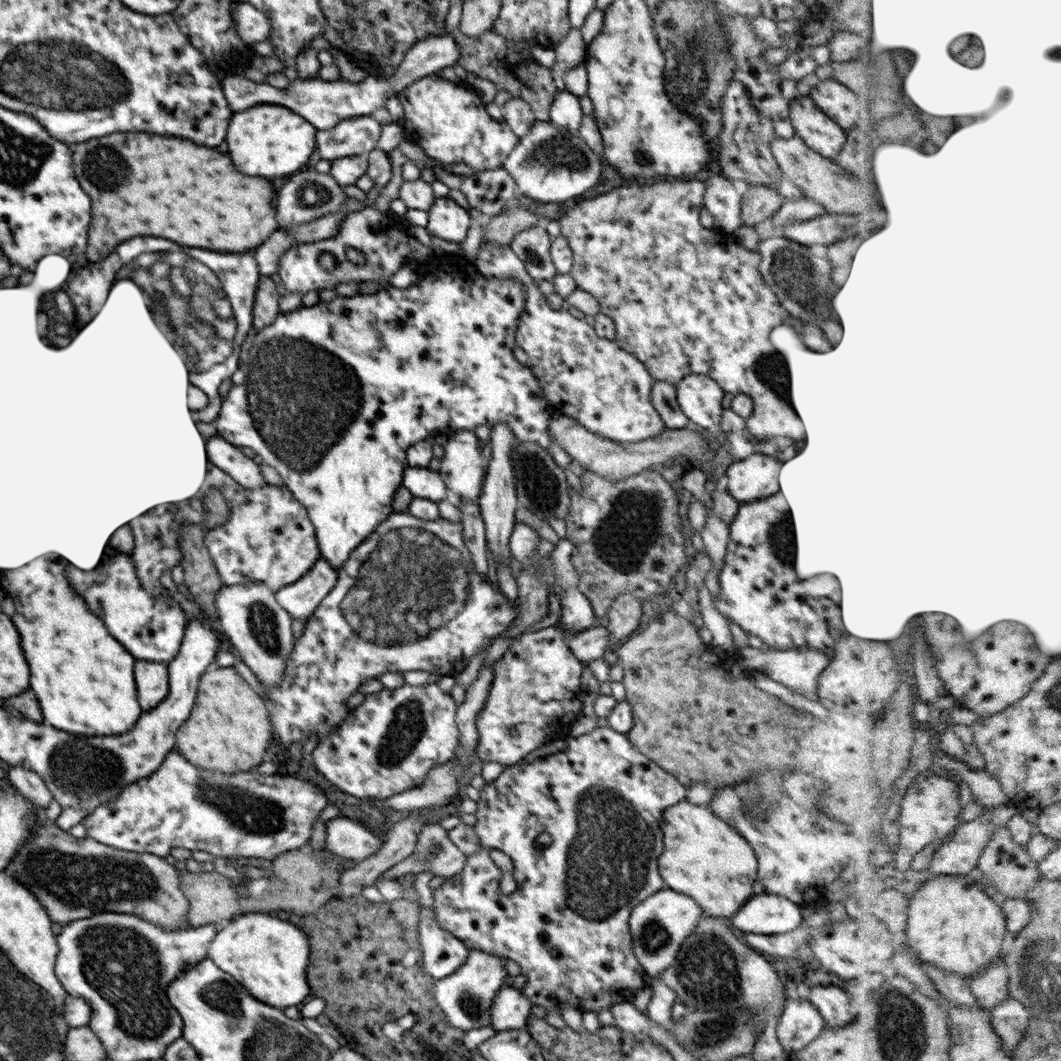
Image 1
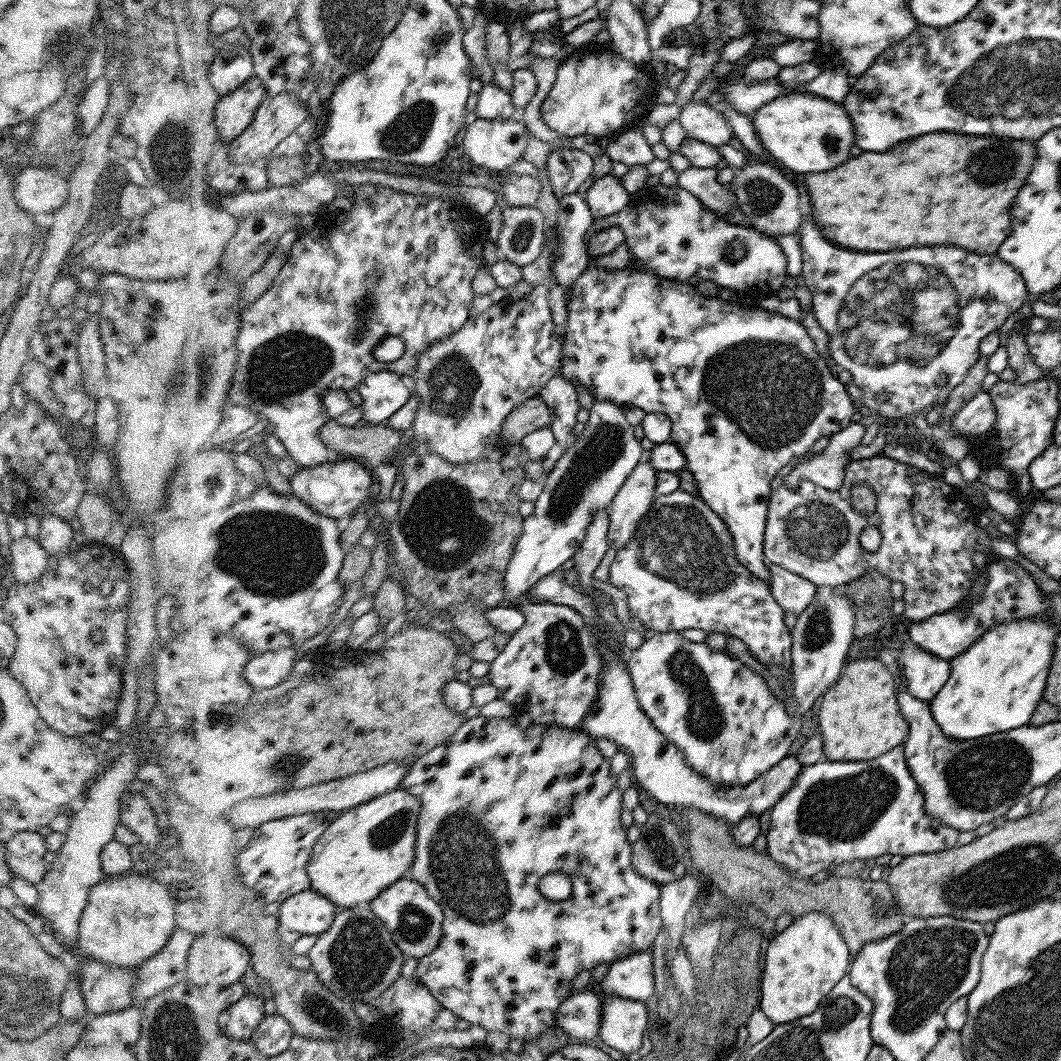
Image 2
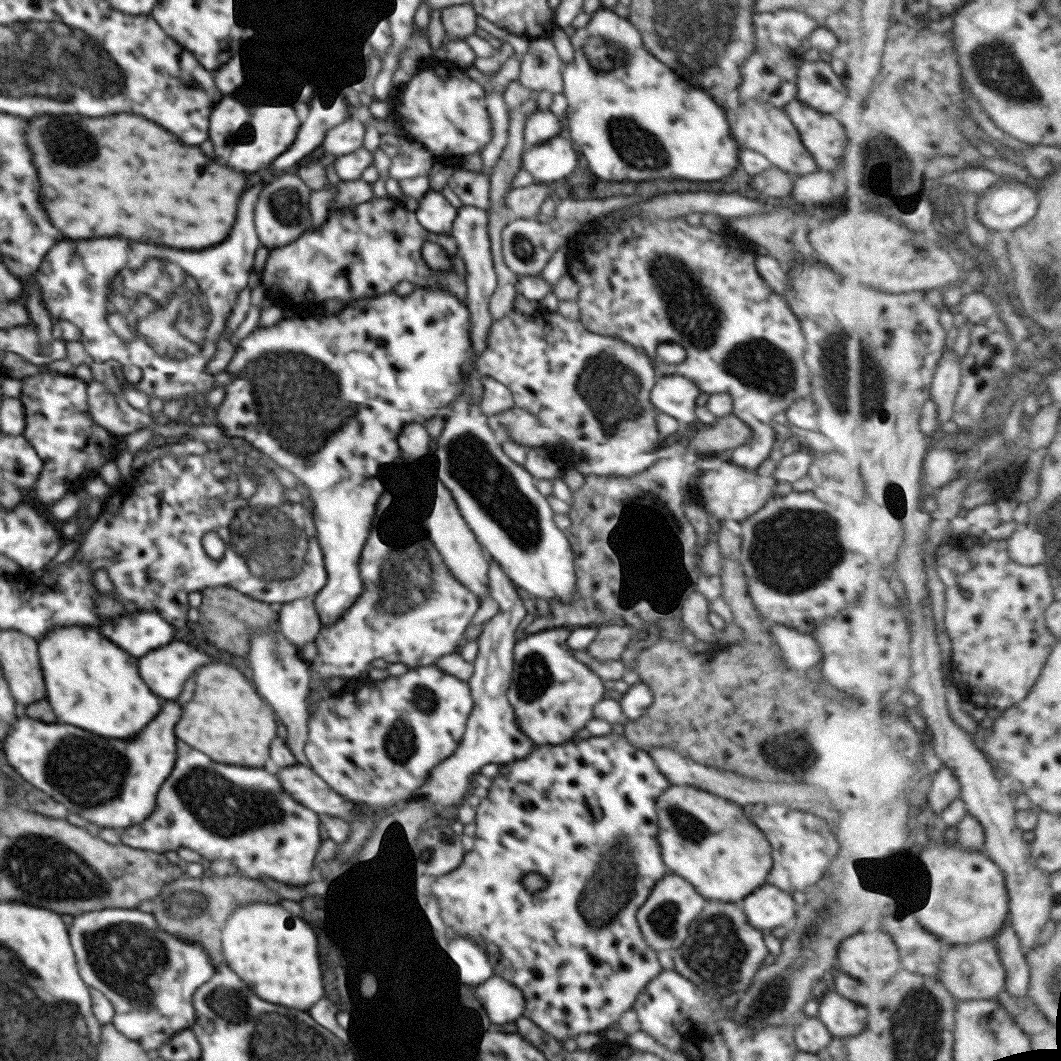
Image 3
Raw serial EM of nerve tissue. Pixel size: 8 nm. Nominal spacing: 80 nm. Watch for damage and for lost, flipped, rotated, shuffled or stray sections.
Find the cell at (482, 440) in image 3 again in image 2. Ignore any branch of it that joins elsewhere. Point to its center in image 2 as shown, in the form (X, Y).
(585, 478)

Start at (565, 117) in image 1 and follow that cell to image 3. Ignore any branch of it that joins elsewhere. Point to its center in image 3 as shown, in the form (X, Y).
(541, 125)

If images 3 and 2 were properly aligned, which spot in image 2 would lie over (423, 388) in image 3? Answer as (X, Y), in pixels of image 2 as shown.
(628, 374)

